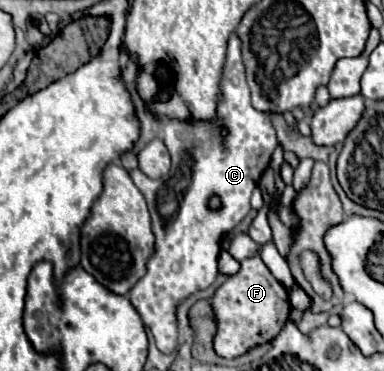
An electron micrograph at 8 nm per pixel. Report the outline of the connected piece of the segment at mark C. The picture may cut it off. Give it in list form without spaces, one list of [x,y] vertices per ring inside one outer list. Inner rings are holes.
[[[230,34],[228,40],[216,120],[168,118],[164,122],[164,142],[172,156],[168,176],[152,180],[140,170],[130,172],[152,214],[156,252],[146,266],[146,276],[130,290],[128,298],[142,322],[152,330],[156,346],[170,354],[174,352],[178,338],[176,304],[186,296],[208,288],[216,280],[222,236],[250,212],[252,190],[270,166],[270,158],[278,146],[270,118],[250,104],[250,90],[246,86],[236,34]],[[212,196],[220,198],[220,208],[208,206]]]

